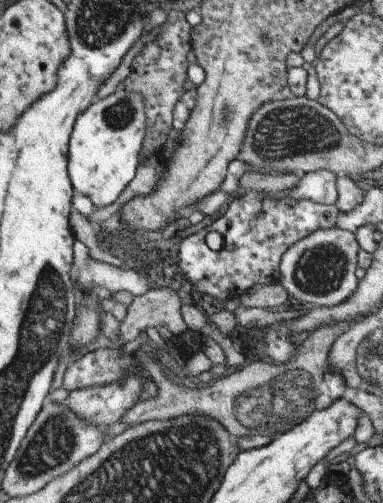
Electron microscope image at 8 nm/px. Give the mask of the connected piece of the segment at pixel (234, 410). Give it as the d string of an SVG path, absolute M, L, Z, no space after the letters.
M359 315L351 321L317 327L300 338L299 345L291 353L291 361L287 363L269 365L250 359L240 368L217 377L211 385L197 389L188 389L172 383L163 375L163 366L158 361L153 361L147 353L141 353L138 347L133 356L157 385L157 393L153 399L136 401L123 413L120 422L126 424L126 427L133 427L147 420L165 420L183 414L199 413L219 421L233 439L254 435L276 437L303 421L315 410L313 401L323 389L323 372L326 369L329 349L343 331L349 331L351 325L359 323L364 317L367 315Z

